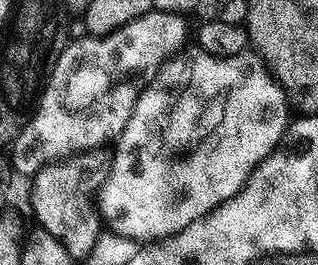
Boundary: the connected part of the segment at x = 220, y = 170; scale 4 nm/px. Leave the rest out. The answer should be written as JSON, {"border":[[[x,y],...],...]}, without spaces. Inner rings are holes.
{"border":[[[257,56],[214,57],[210,85],[206,85],[210,97],[218,93],[210,101],[210,113],[214,113],[210,145],[202,145],[202,157],[186,161],[182,173],[170,173],[170,165],[162,157],[162,129],[158,129],[158,121],[166,121],[166,97],[162,97],[166,88],[165,84],[151,83],[143,89],[124,131],[116,138],[114,162],[98,193],[97,212],[105,228],[129,241],[154,243],[170,237],[188,227],[186,221],[200,219],[236,195],[254,168],[282,144],[292,121],[286,90]]]}

